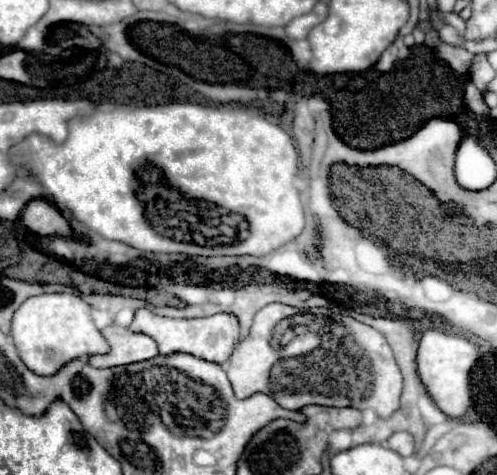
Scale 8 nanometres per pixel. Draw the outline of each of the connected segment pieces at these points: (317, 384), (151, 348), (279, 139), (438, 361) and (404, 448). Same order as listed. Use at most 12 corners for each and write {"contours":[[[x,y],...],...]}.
{"contours":[[[326,307],[256,313],[238,399],[400,409],[380,331]],[[118,325],[102,331],[110,353],[88,359],[92,367],[116,367],[158,355],[152,337]],[[198,103],[94,111],[12,147],[52,203],[140,251],[146,159],[246,215],[264,257],[304,229],[294,139]],[[422,335],[418,375],[448,417],[480,417],[472,401],[476,345]],[[394,433],[388,447],[410,457],[416,453],[416,443],[410,433]]]}

